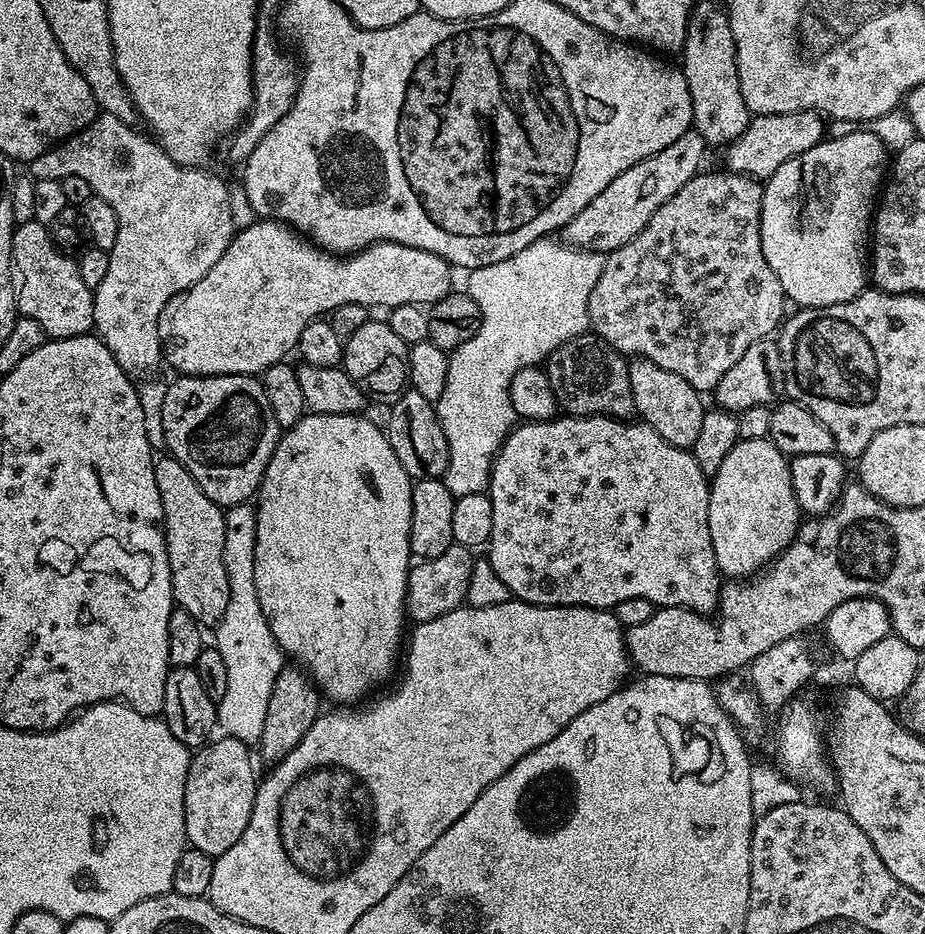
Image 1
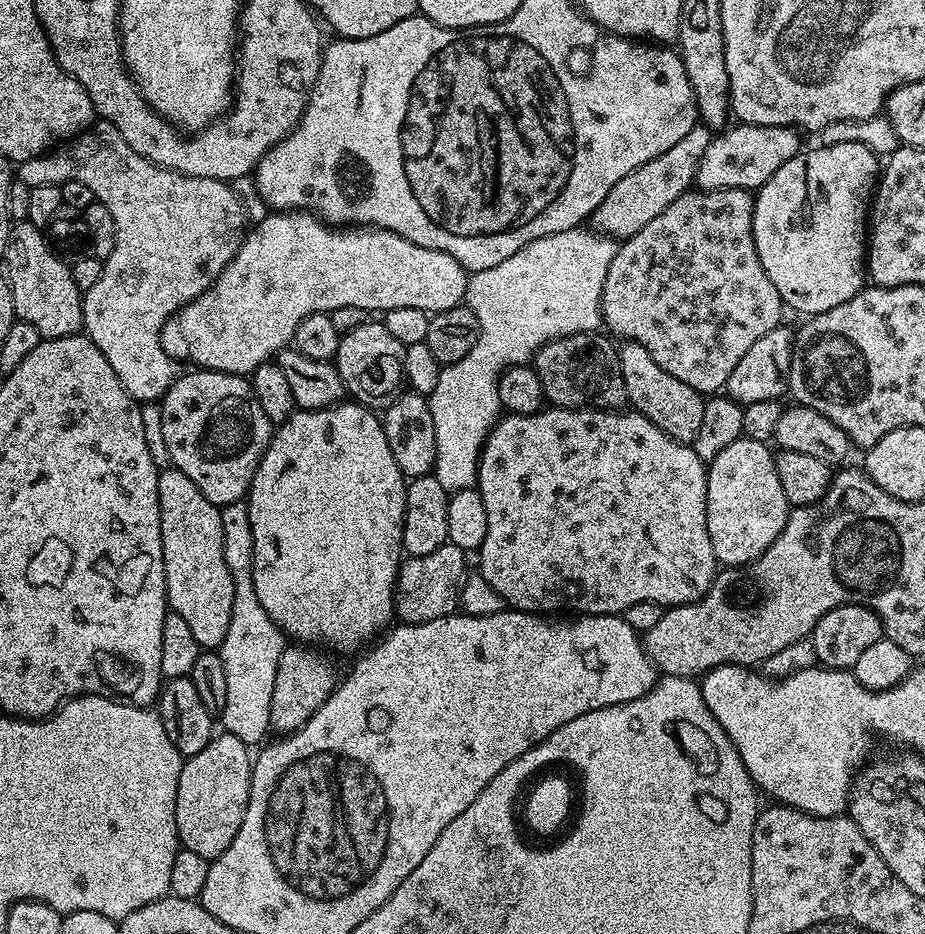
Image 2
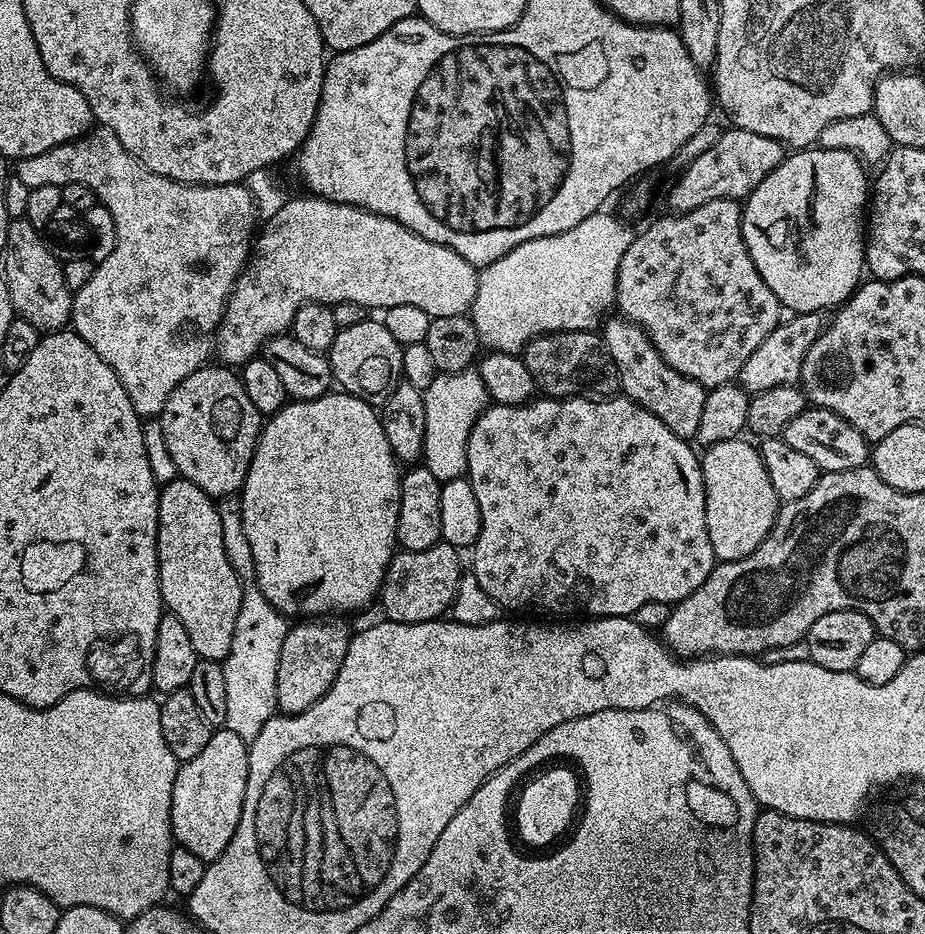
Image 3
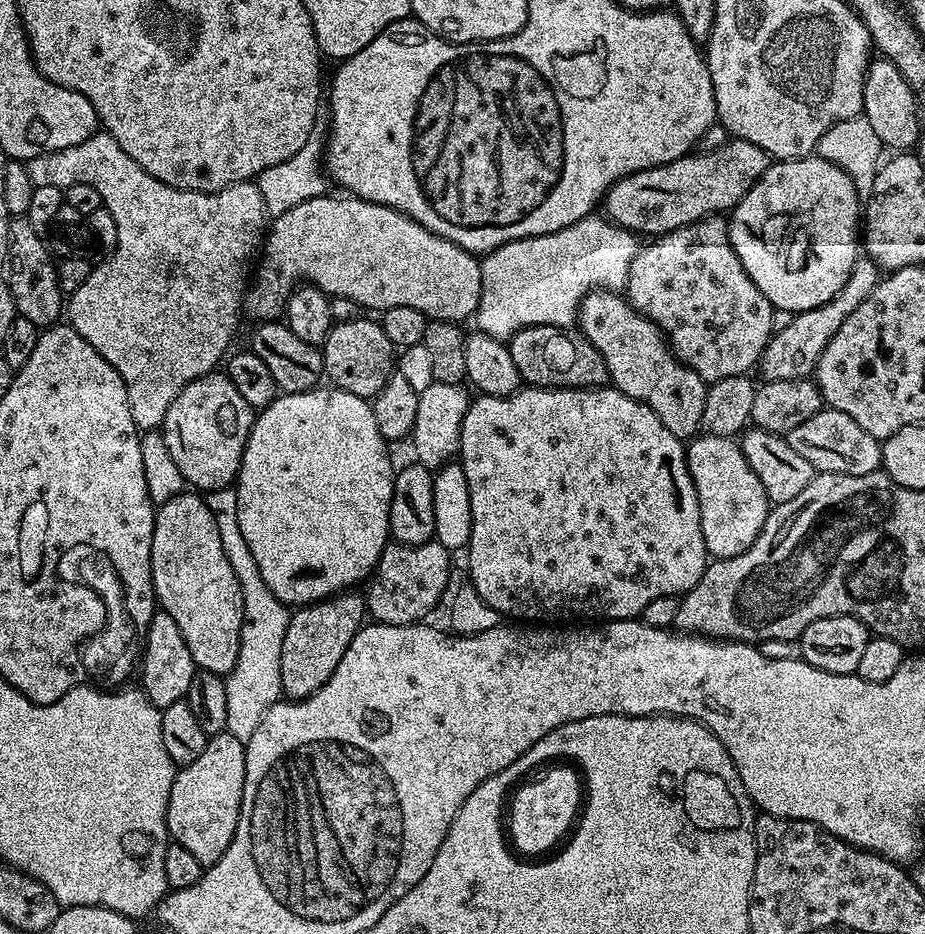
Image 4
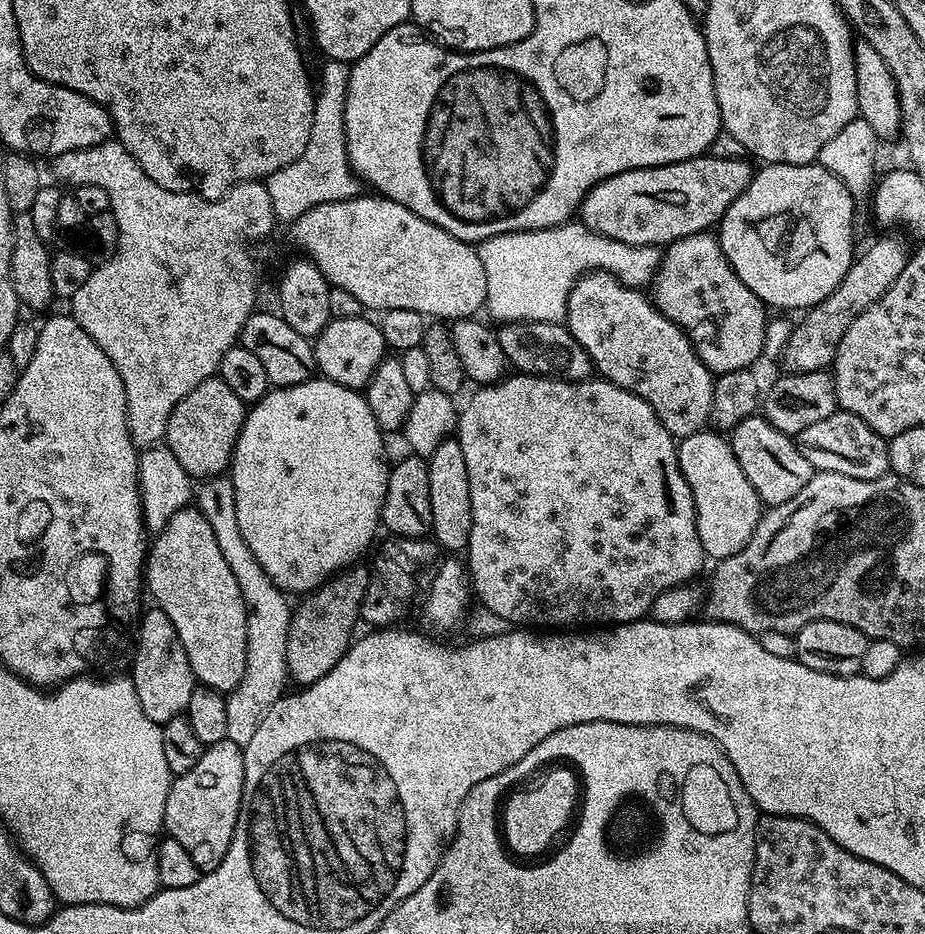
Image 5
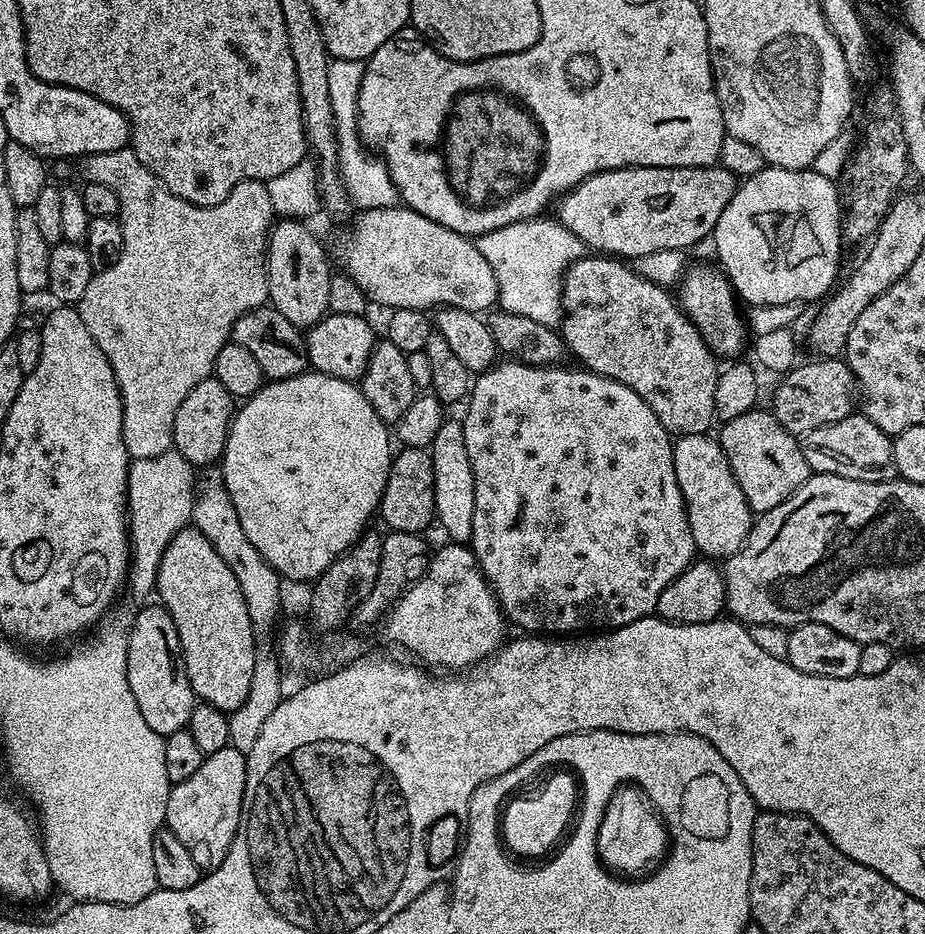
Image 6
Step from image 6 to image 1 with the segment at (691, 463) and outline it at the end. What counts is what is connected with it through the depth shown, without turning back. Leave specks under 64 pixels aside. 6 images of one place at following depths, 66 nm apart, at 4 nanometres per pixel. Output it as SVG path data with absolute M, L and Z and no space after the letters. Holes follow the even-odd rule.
M737 440L726 454L722 466L711 477L708 489L708 521L710 542L714 542L714 558L721 573L728 578L751 578L787 548L802 523L802 513L790 486L790 460L779 452L771 440Z

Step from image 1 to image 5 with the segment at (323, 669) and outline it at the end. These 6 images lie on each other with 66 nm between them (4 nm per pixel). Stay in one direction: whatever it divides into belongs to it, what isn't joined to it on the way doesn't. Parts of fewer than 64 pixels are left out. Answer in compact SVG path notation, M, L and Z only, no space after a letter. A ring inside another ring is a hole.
M313 378L295 384L289 388L273 387L267 394L247 409L244 425L236 439L236 449L232 451L230 475L234 486L234 510L238 510L238 530L242 530L242 538L246 546L250 546L250 554L258 558L258 566L270 574L270 578L282 589L285 594L300 592L307 594L314 589L322 587L331 580L337 572L343 572L357 563L356 560L368 547L373 547L372 539L376 531L381 531L382 521L380 511L386 498L388 485L389 461L384 461L385 433L381 432L374 414L370 410L367 399L357 389L347 388L333 380Z

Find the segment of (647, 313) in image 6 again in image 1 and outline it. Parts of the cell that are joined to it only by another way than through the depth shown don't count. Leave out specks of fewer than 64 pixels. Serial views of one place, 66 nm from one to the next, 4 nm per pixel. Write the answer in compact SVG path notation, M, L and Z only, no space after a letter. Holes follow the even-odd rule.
M633 359L628 366L630 374L630 390L634 390L634 406L636 416L648 424L666 442L679 448L691 449L702 430L702 418L706 411L705 397L686 382L686 378L678 378L678 374L670 374L670 370L662 370L662 366L654 366L654 362Z

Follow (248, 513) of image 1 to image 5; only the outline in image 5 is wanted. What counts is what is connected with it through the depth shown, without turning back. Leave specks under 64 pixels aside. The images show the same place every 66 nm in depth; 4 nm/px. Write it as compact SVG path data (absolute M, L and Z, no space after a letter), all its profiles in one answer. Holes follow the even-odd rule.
M231 475L208 477L195 489L194 504L206 522L210 522L210 530L214 530L214 538L222 549L222 558L226 558L234 579L238 581L238 590L242 590L248 611L246 670L242 674L242 682L238 682L238 686L226 696L226 734L229 740L243 746L254 738L254 730L258 730L266 710L270 710L270 706L285 695L284 683L290 680L286 666L286 638L290 634L294 608L291 603L288 605L289 597L272 581L270 574L258 566L258 558L250 554L250 546L246 546L242 530L238 530L238 510L234 510Z

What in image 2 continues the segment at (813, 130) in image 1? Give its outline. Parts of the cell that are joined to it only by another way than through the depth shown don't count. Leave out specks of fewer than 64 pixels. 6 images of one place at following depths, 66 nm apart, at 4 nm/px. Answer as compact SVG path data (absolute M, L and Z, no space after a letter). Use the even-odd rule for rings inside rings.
M733 123L713 135L710 146L706 146L702 162L698 162L695 187L706 192L719 188L758 190L772 177L774 170L786 166L790 158L802 151L800 136L801 133L793 127Z

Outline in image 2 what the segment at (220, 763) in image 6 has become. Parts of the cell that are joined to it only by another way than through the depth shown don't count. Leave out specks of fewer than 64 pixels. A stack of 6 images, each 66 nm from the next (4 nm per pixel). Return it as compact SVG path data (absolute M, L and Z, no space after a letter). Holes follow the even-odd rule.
M225 731L213 735L211 742L202 746L198 754L185 759L182 770L178 774L178 798L176 799L176 829L183 847L194 850L194 854L202 854L202 858L211 862L228 849L230 842L234 842L234 834L238 834L238 826L242 826L242 818L246 818L253 759L249 745L243 744L238 738L234 738L234 734Z

